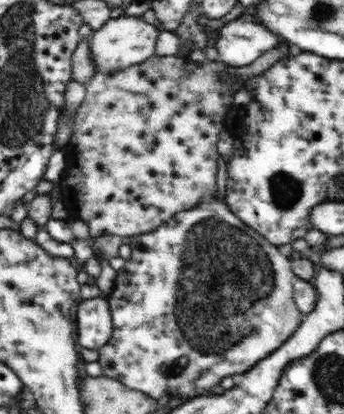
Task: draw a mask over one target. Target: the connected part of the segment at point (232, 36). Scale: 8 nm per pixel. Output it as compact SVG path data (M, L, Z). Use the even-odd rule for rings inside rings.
M252 16L230 20L217 30L216 35L214 45L218 57L232 67L250 65L278 43L285 43L272 32L266 32L266 28L260 22L254 22Z

